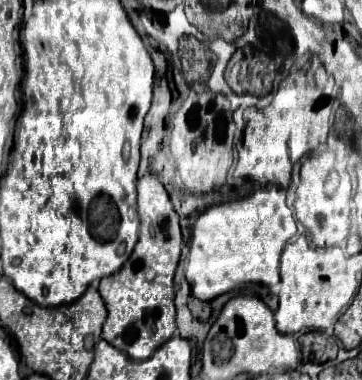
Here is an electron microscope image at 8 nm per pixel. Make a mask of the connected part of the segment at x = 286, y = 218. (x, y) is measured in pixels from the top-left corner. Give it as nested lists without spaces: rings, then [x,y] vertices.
[[[267,188],[251,192],[243,200],[233,200],[227,204],[207,208],[195,222],[191,250],[187,258],[185,276],[191,284],[191,294],[199,300],[213,300],[221,294],[237,290],[245,284],[263,284],[275,286],[279,282],[279,258],[285,244],[297,234],[297,222],[293,218],[291,208],[285,202],[285,190],[281,194],[273,194]]]

